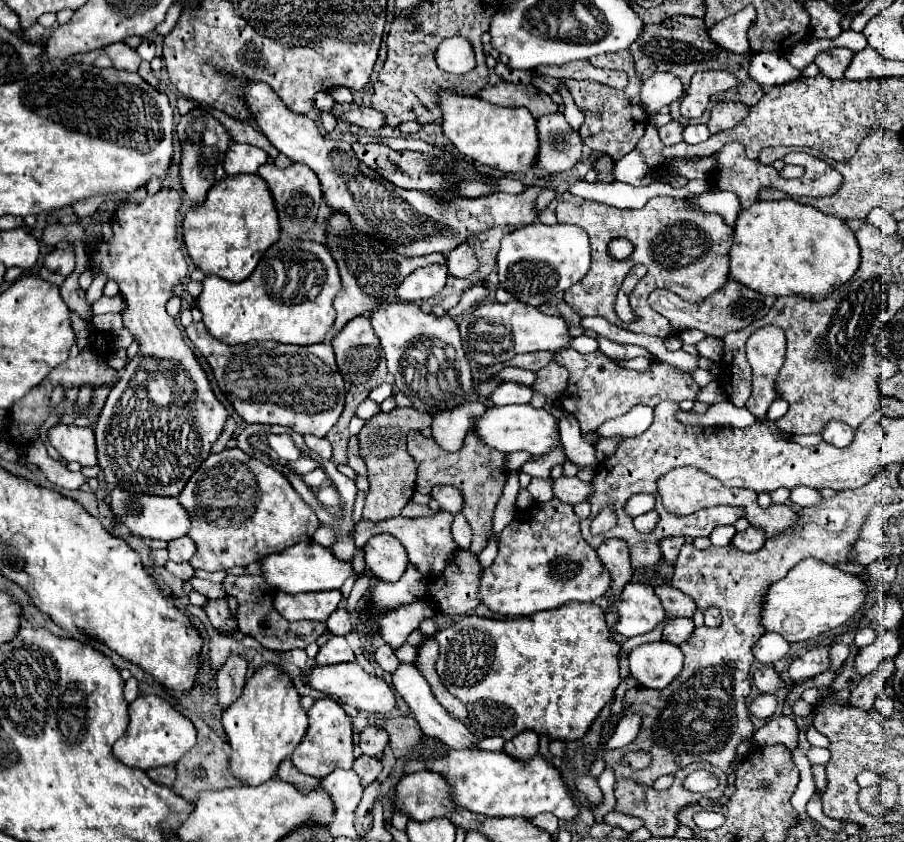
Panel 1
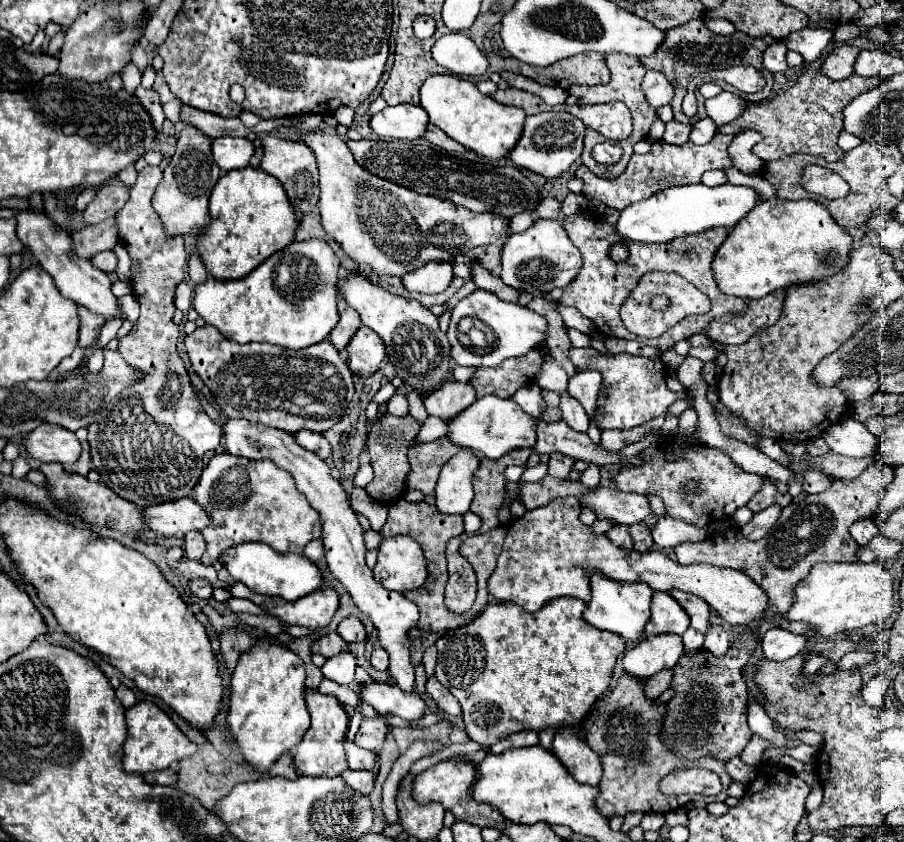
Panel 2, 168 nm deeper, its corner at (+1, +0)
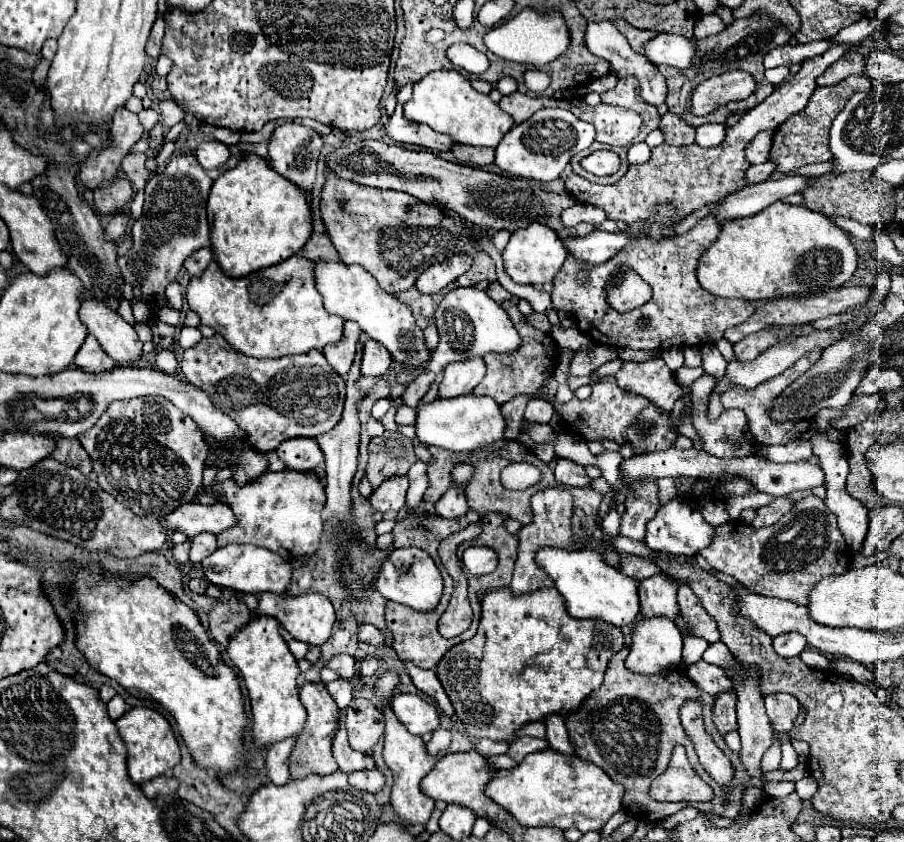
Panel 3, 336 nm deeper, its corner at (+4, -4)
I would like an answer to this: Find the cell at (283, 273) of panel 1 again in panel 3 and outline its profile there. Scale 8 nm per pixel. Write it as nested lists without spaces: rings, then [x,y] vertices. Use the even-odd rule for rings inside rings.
[[[291,256],[281,264],[263,268],[243,278],[231,278],[223,274],[217,262],[211,262],[201,276],[191,278],[187,284],[187,302],[193,312],[201,316],[201,324],[211,326],[221,334],[229,346],[237,348],[245,356],[253,358],[283,358],[289,354],[305,354],[309,350],[323,350],[327,344],[337,344],[343,336],[343,318],[329,314],[323,308],[321,294],[313,284],[313,262],[307,258]]]

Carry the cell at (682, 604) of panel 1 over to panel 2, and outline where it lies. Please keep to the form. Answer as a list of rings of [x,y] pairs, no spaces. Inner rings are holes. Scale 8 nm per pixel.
[[[672,590],[670,596],[686,610],[686,614],[690,616],[690,626],[706,634],[706,626],[710,620],[710,606],[702,598],[696,598],[694,594],[688,594],[682,590]]]

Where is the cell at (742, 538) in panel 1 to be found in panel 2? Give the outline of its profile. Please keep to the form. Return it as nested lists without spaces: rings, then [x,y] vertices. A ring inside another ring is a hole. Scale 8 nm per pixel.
[[[770,506],[770,508],[754,514],[754,518],[752,518],[746,526],[742,526],[742,534],[744,534],[748,540],[752,540],[752,542],[760,540],[760,538],[772,528],[772,524],[778,520],[780,510],[782,510],[780,506]]]

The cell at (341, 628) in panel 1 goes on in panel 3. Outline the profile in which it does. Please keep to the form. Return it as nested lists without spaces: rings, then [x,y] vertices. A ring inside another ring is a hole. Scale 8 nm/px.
[[[371,624],[359,626],[359,640],[361,642],[367,642],[367,644],[373,644],[373,646],[383,646],[385,644],[383,632],[379,628],[371,626]]]

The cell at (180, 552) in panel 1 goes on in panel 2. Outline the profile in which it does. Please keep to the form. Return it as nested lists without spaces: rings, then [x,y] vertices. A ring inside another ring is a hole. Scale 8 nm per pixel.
[[[188,532],[184,536],[184,552],[188,560],[200,560],[206,550],[206,542],[200,532]]]

